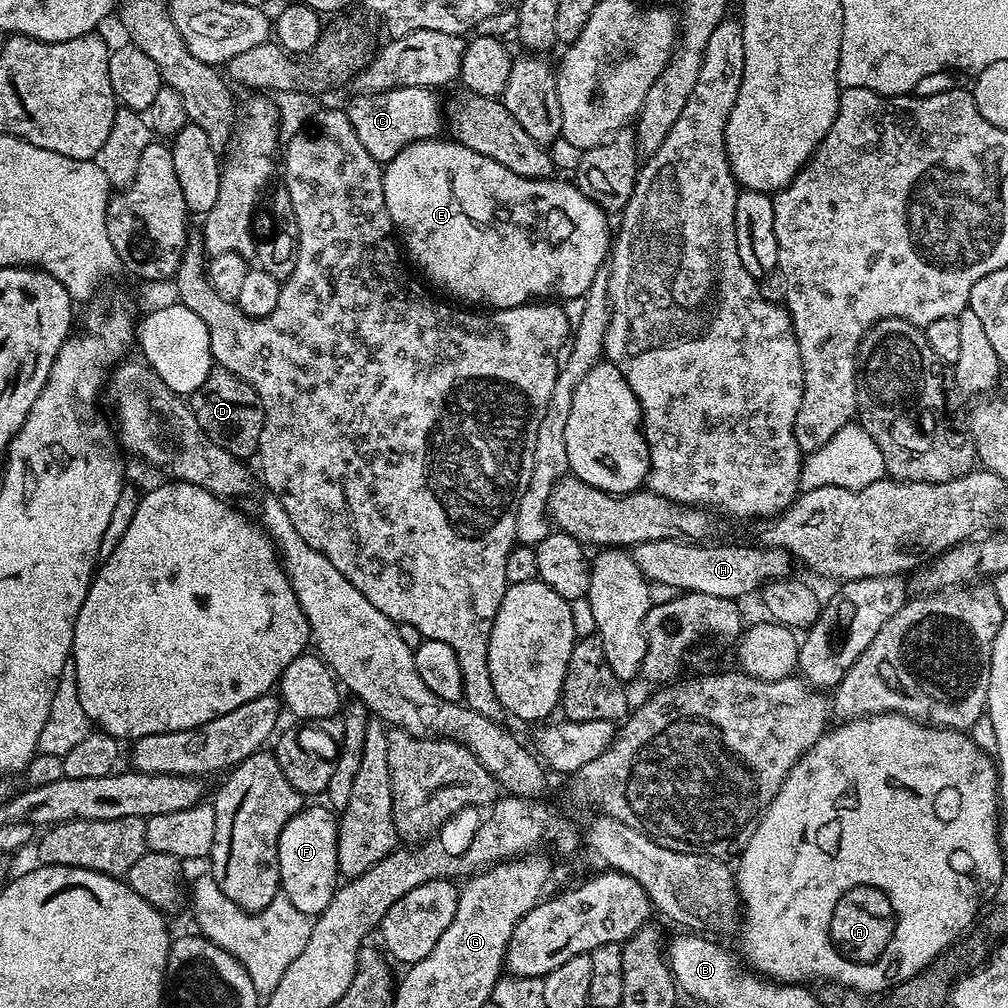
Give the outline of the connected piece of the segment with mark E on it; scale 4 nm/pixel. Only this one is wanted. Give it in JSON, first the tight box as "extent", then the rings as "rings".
{"extent":[383,138,610,309],"rings":[[[433,138],[420,140],[417,144],[411,144],[390,161],[383,169],[384,193],[386,194],[386,210],[390,214],[393,225],[404,231],[402,244],[412,255],[412,260],[441,288],[453,296],[451,299],[456,302],[463,302],[468,306],[487,306],[489,309],[513,308],[519,304],[527,304],[533,298],[548,298],[553,292],[561,301],[572,300],[583,297],[588,291],[590,282],[594,282],[594,274],[597,270],[605,267],[610,256],[610,232],[608,236],[609,213],[600,208],[590,198],[582,194],[582,190],[576,187],[575,183],[557,178],[547,180],[531,180],[514,174],[514,170],[506,170],[506,166],[498,166],[494,158],[486,158],[466,146],[456,143],[451,138]]]}

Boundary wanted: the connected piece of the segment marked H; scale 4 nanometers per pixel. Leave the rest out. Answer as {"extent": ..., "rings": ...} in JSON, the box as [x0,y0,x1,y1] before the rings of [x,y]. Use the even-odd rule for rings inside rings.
{"extent":[631,539,794,601],"rings":[[[682,539],[642,542],[631,549],[638,570],[653,585],[665,584],[681,593],[714,594],[718,598],[739,601],[755,588],[763,589],[769,582],[780,582],[794,567],[794,561],[780,548],[746,548],[740,544],[712,544]],[[767,580],[772,580],[768,581]],[[764,584],[764,585],[763,585]]]}

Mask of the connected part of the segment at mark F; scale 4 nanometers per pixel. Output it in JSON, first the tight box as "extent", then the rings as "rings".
{"extent":[278,802,338,918],"rings":[[[312,802],[301,808],[282,830],[278,838],[278,870],[280,892],[309,918],[320,915],[336,893],[338,869],[336,866],[336,834],[338,816],[331,807]]]}

